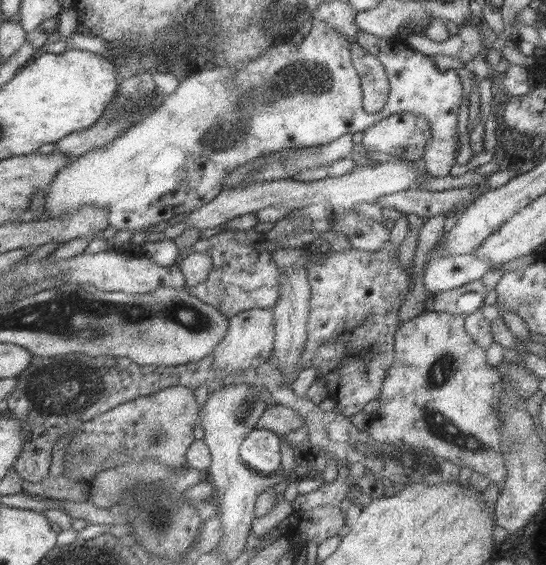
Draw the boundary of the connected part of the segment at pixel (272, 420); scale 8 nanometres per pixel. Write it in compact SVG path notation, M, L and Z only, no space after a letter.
M275 404L265 408L254 426L257 429L265 429L274 432L278 436L284 435L289 430L296 430L303 426L302 418L293 410L293 406L285 407Z

